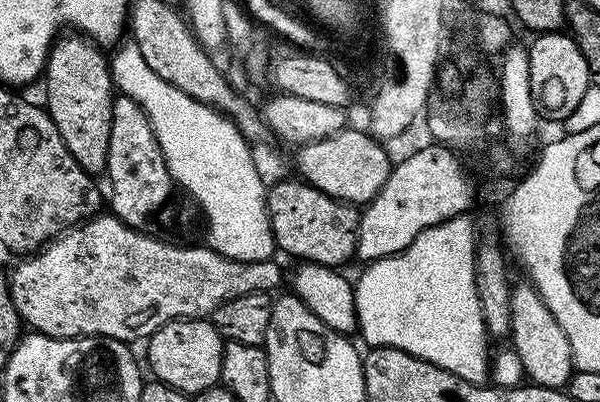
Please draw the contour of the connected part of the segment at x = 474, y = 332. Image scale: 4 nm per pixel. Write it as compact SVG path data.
M459 216L449 218L447 222L442 222L438 226L429 226L424 232L420 232L420 236L416 236L416 240L412 240L412 244L407 250L401 254L393 254L391 258L379 258L376 262L371 262L365 267L366 271L359 276L358 282L353 283L354 299L356 300L356 312L358 313L357 333L362 334L362 338L367 343L367 347L391 346L392 348L400 348L404 352L408 352L412 356L416 356L420 360L428 360L432 364L436 364L440 368L444 368L448 372L452 372L456 376L460 376L469 382L481 383L483 381L482 374L478 371L478 365L482 362L482 338L484 339L484 327L482 325L482 313L480 312L480 304L476 296L476 284L474 283L474 247L476 245L476 226L475 223L469 222L469 217Z

